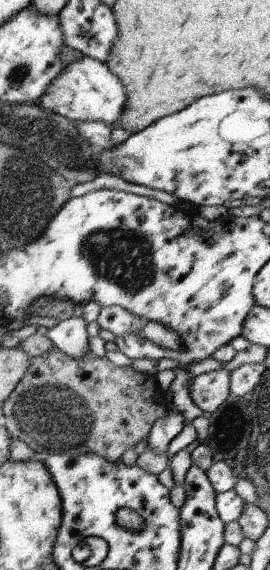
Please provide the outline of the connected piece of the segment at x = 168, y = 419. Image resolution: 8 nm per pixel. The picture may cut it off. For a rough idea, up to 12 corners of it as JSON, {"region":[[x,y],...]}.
{"region":[[170,411],[151,428],[147,447],[166,454],[183,430],[185,416]]}

